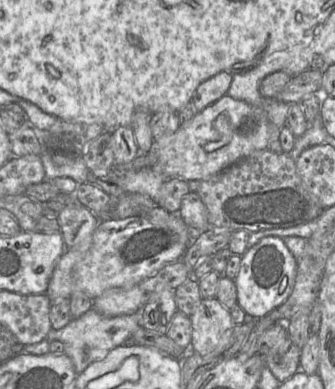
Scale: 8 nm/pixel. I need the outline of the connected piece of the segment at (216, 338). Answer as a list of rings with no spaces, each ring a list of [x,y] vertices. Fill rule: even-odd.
[[[203,298],[189,316],[192,325],[190,350],[200,355],[211,353],[216,347],[225,347],[235,326],[230,309],[216,298]]]

